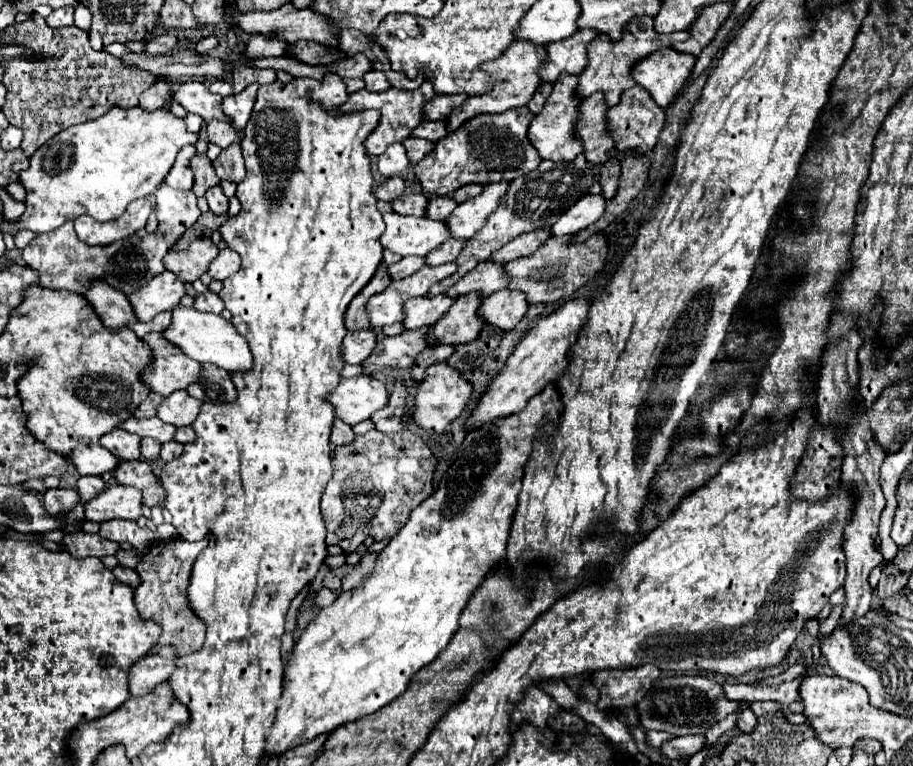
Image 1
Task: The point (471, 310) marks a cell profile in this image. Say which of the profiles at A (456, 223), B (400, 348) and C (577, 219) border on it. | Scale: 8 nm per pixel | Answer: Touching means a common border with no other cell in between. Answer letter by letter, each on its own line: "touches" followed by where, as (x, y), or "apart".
A: apart
B: touches (428, 334)
C: apart

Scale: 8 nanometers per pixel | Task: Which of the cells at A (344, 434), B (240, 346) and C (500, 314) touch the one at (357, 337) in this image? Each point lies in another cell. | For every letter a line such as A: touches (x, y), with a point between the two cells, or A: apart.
A: apart
B: apart
C: apart

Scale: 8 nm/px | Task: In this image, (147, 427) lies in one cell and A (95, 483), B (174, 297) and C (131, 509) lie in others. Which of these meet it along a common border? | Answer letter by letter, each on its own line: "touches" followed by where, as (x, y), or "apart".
A: apart
B: apart
C: apart

